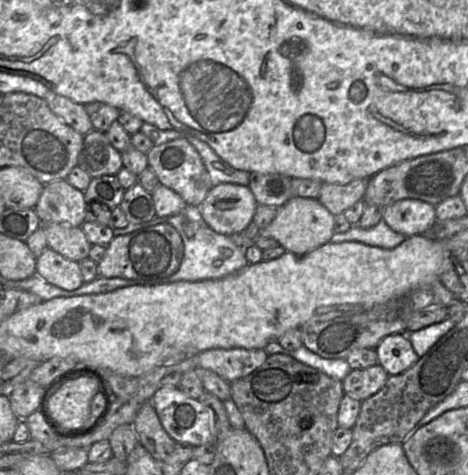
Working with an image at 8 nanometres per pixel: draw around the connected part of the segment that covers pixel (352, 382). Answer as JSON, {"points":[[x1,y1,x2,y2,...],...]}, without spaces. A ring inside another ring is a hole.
{"points":[[379,364,353,370,343,379,345,394,363,401,376,394,386,384,389,374]]}

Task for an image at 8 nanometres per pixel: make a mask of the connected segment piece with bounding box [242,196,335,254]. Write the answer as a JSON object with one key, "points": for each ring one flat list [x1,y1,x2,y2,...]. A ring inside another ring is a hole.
{"points":[[292,197,279,207,276,217,256,237,247,239,244,235,243,248,254,245,255,239,262,235,274,238,286,251,304,254,331,241,334,232,335,215,333,215,317,198]]}

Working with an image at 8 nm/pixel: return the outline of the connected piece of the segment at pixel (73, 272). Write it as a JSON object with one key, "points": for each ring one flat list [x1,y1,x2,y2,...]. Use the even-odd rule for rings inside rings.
{"points":[[49,247,36,259,35,274,64,290,75,290,84,282,78,262,69,260]]}

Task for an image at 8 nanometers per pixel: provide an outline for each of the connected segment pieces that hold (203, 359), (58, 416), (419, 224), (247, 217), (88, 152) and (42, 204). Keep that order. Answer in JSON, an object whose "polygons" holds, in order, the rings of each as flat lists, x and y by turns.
{"polygons":[[[212,348,197,355,197,365,231,383,258,369,267,357,264,349]],[[79,376,66,380,48,398,45,405,47,415,62,429,82,429,97,393,98,384,92,377]],[[401,199,384,207,382,220,406,237,424,234,437,220,435,205,418,199]],[[222,183,212,187,198,207,212,230,230,236,243,232,250,225,257,206,248,186]],[[92,130,84,135,77,166,91,178,117,175,123,167,121,152,110,144,105,133]],[[66,179,53,181,44,185,33,209,41,224,81,227,86,212,84,192,74,188]]]}

